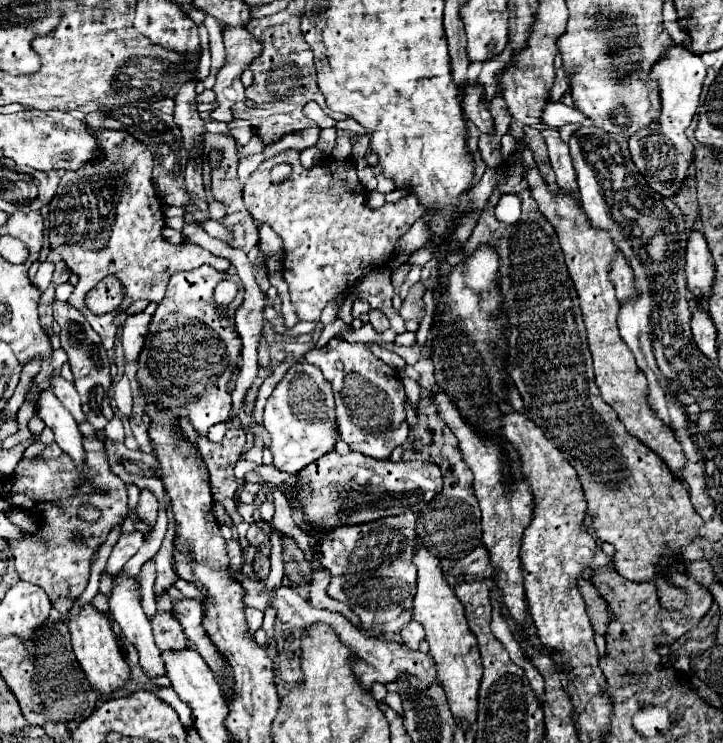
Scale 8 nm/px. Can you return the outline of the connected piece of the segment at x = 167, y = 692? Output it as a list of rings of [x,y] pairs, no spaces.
[[[158,688],[154,694],[156,694],[160,700],[164,700],[166,704],[170,704],[170,706],[178,712],[180,722],[182,722],[184,726],[192,726],[192,716],[190,716],[188,706],[178,698],[178,694],[176,694],[172,688]]]

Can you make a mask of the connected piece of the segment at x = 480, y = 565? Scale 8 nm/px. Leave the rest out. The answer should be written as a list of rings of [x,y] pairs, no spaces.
[[[478,546],[474,552],[470,552],[466,558],[462,558],[452,570],[454,576],[478,576],[478,578],[490,578],[494,574],[494,566],[490,564],[488,550],[484,546]]]

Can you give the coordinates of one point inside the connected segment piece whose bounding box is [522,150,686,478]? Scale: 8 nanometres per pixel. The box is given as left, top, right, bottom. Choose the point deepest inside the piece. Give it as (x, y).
(588, 251)

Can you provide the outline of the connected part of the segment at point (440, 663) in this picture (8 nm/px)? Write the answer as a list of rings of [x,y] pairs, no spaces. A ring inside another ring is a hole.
[[[416,546],[414,564],[418,568],[418,586],[414,598],[414,620],[422,624],[426,632],[426,642],[430,644],[430,656],[436,662],[438,678],[446,692],[450,710],[454,718],[474,722],[476,720],[476,700],[478,700],[478,686],[482,680],[482,662],[480,652],[476,646],[476,638],[470,632],[464,616],[464,606],[456,598],[454,590],[448,586],[440,560],[436,560],[424,546]]]

